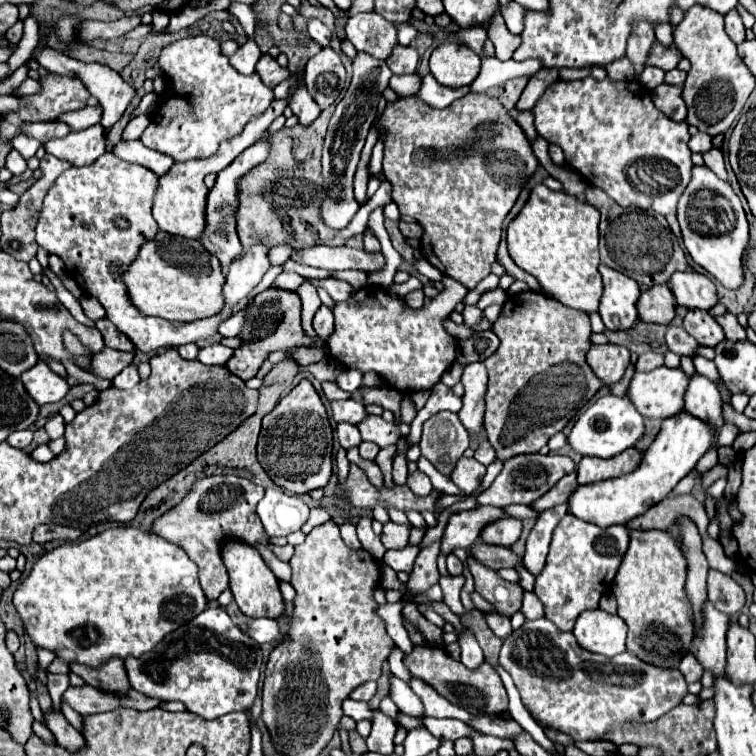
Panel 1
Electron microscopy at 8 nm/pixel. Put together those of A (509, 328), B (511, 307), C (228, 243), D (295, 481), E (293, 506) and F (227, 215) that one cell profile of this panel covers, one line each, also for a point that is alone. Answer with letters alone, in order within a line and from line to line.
A B
C F
D
E

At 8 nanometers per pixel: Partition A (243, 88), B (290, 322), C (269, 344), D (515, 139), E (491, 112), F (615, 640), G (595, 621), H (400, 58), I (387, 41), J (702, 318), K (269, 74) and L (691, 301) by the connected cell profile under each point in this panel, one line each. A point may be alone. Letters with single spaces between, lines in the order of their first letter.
A
B C
D E
F G
H
I
J
K
L

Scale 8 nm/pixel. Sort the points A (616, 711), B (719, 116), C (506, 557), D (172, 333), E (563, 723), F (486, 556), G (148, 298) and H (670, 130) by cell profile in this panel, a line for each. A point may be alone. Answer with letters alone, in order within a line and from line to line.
A E
B
C F
D
G
H

